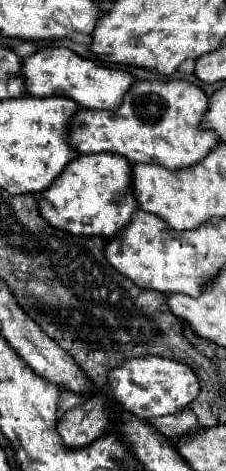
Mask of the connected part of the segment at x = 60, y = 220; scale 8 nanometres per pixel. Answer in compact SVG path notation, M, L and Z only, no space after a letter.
M83 154L79 160L67 164L63 176L55 180L55 188L39 194L39 210L49 224L63 228L75 236L103 236L113 238L139 210L139 202L133 192L131 162L119 154Z

